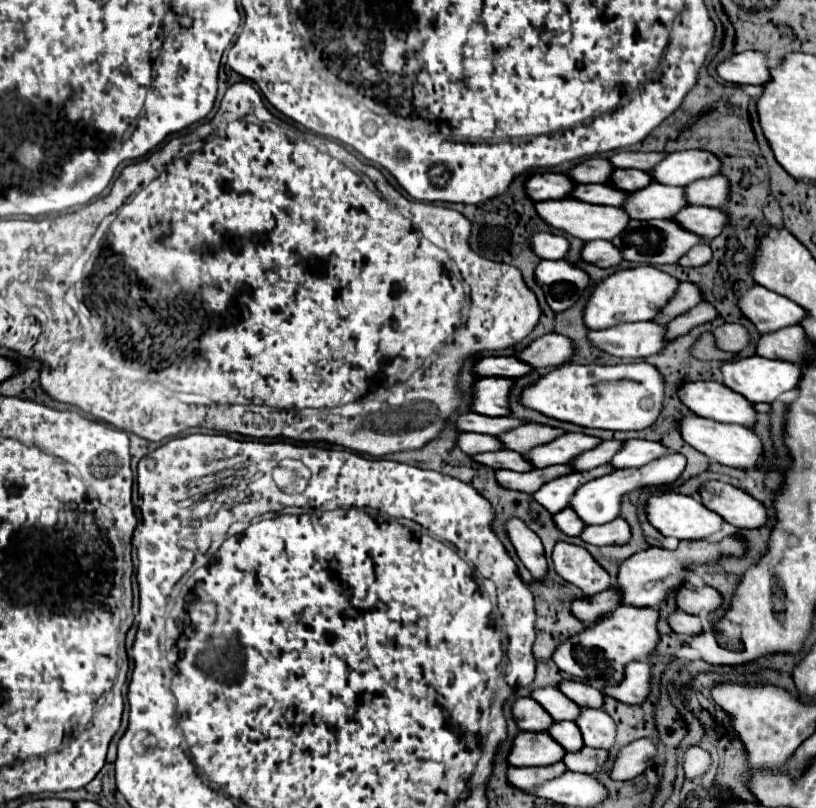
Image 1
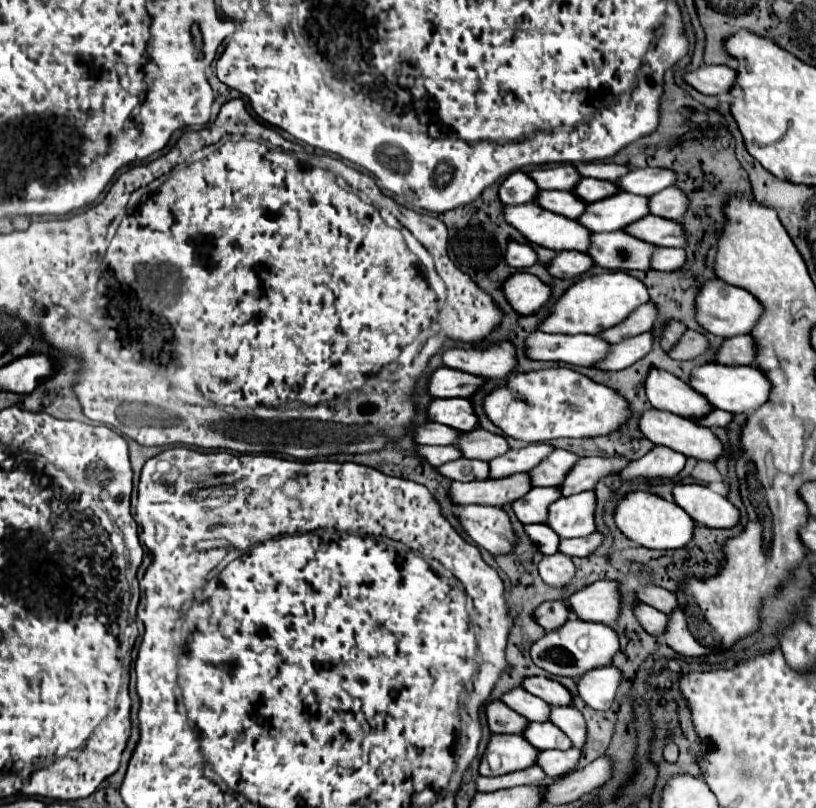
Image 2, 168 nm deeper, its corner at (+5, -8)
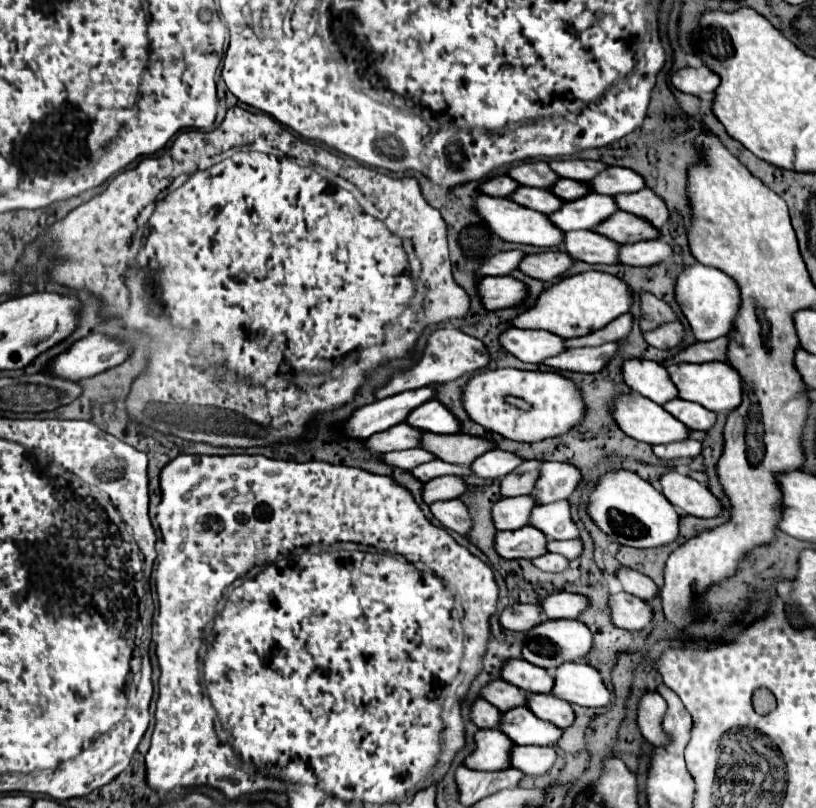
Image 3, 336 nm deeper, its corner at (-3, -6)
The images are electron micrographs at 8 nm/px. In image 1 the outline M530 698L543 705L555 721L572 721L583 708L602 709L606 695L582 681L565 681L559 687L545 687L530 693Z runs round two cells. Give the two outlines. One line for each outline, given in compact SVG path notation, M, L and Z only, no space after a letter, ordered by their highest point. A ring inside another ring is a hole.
M565 681L559 686L561 693L571 698L575 704L583 708L602 709L605 705L606 695L598 688L594 688L582 681Z
M545 687L530 693L530 698L543 705L547 713L555 721L572 721L581 715L581 707L575 704L571 698L561 693L559 687Z

